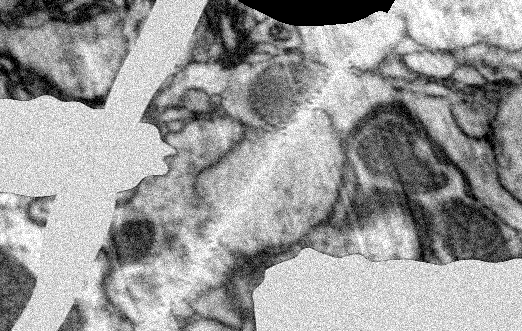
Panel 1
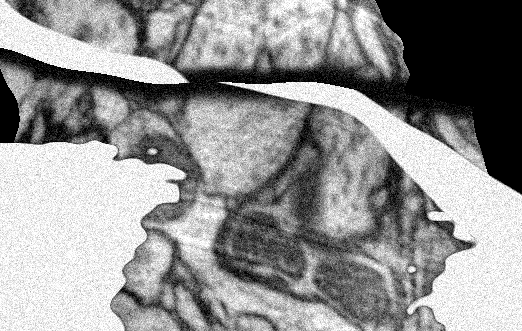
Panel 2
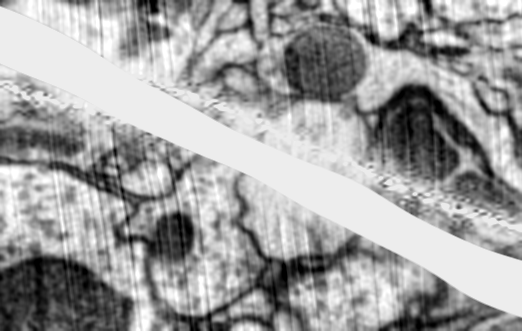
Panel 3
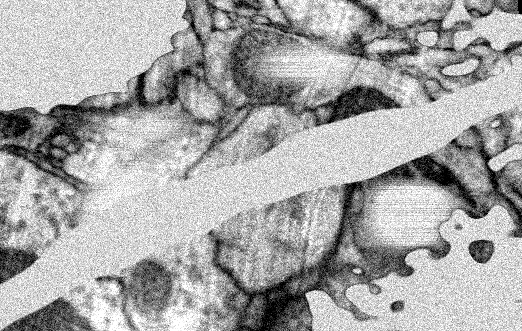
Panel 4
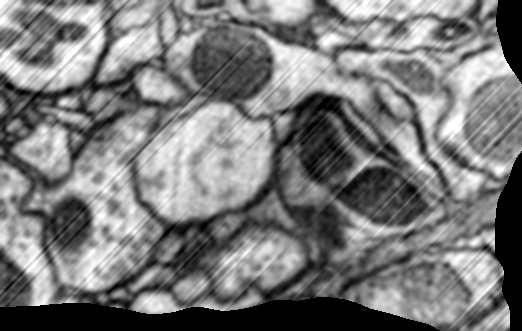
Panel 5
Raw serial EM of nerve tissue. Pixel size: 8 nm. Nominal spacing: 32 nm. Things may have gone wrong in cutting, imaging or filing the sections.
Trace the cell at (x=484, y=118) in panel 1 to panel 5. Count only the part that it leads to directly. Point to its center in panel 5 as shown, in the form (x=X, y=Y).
(x=399, y=107)

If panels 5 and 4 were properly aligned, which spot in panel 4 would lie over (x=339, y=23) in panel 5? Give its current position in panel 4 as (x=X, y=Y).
(x=384, y=30)

